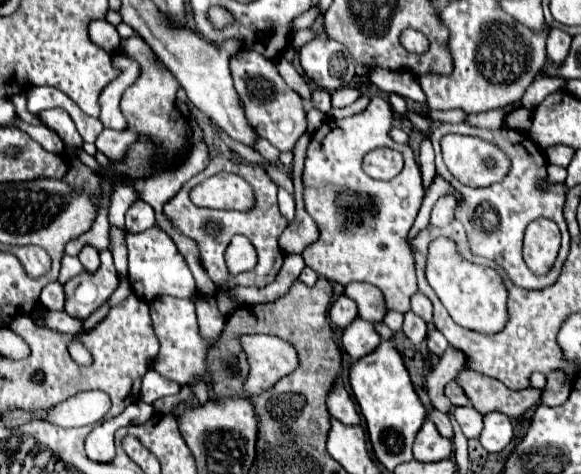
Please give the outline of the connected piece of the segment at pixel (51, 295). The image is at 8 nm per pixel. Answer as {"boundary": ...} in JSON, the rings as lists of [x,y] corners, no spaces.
{"boundary":[[[52,282],[48,284],[44,290],[42,290],[42,306],[46,310],[62,310],[62,286],[58,282]]]}

